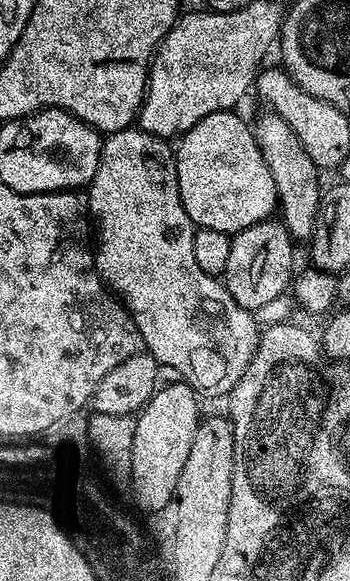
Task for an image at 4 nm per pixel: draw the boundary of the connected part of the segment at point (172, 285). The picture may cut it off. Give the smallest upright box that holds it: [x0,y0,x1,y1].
[86,127,261,397]

